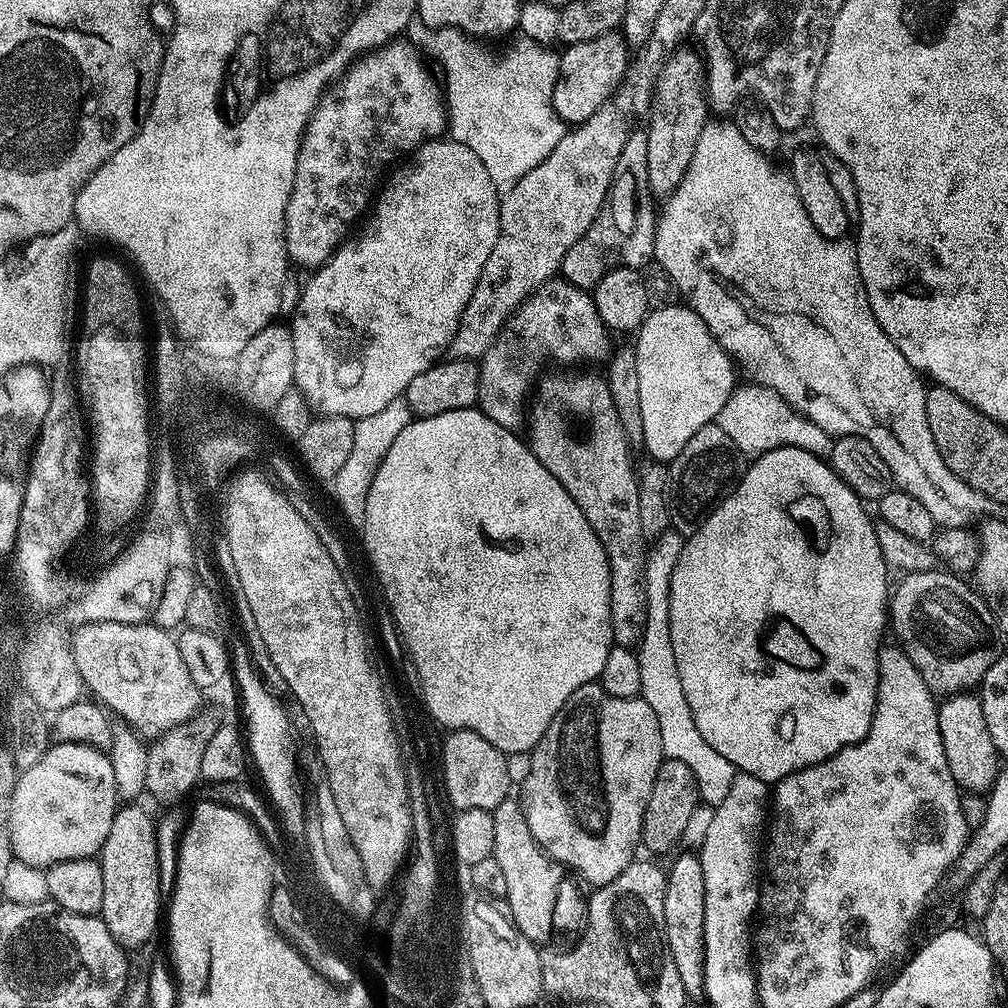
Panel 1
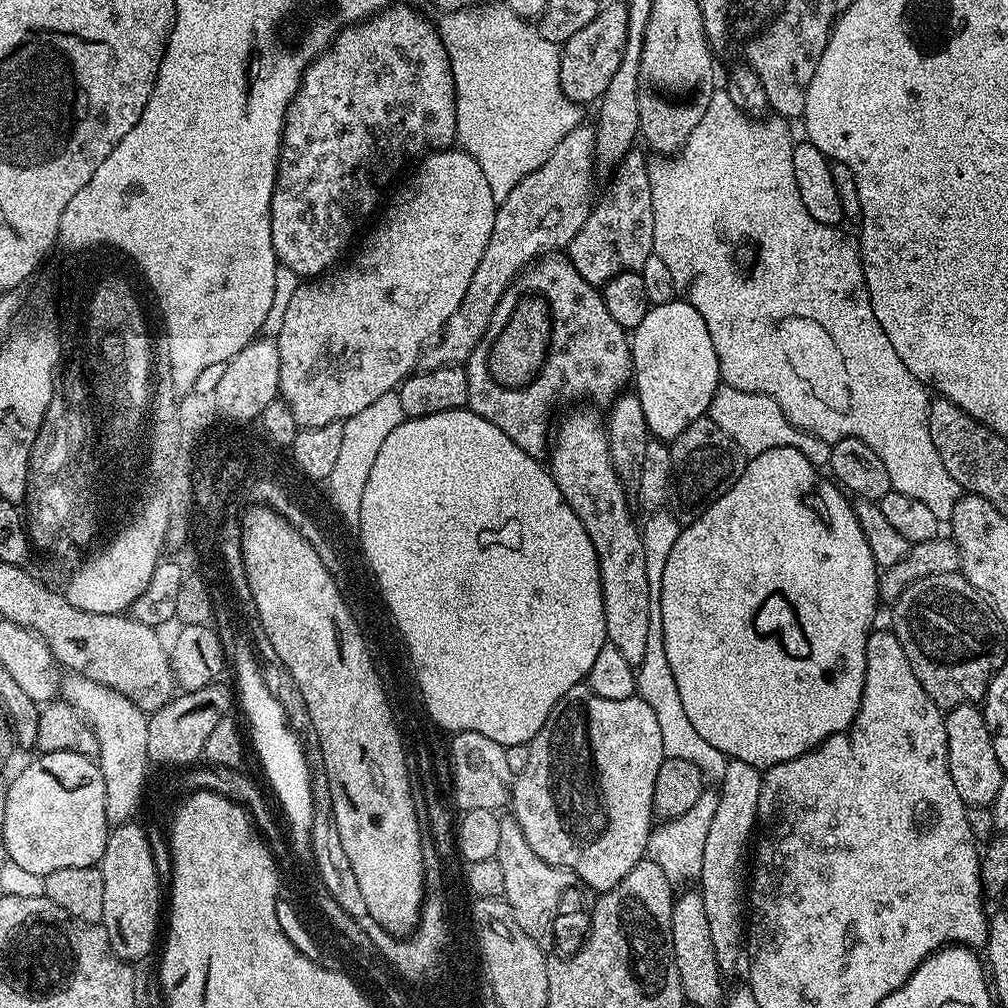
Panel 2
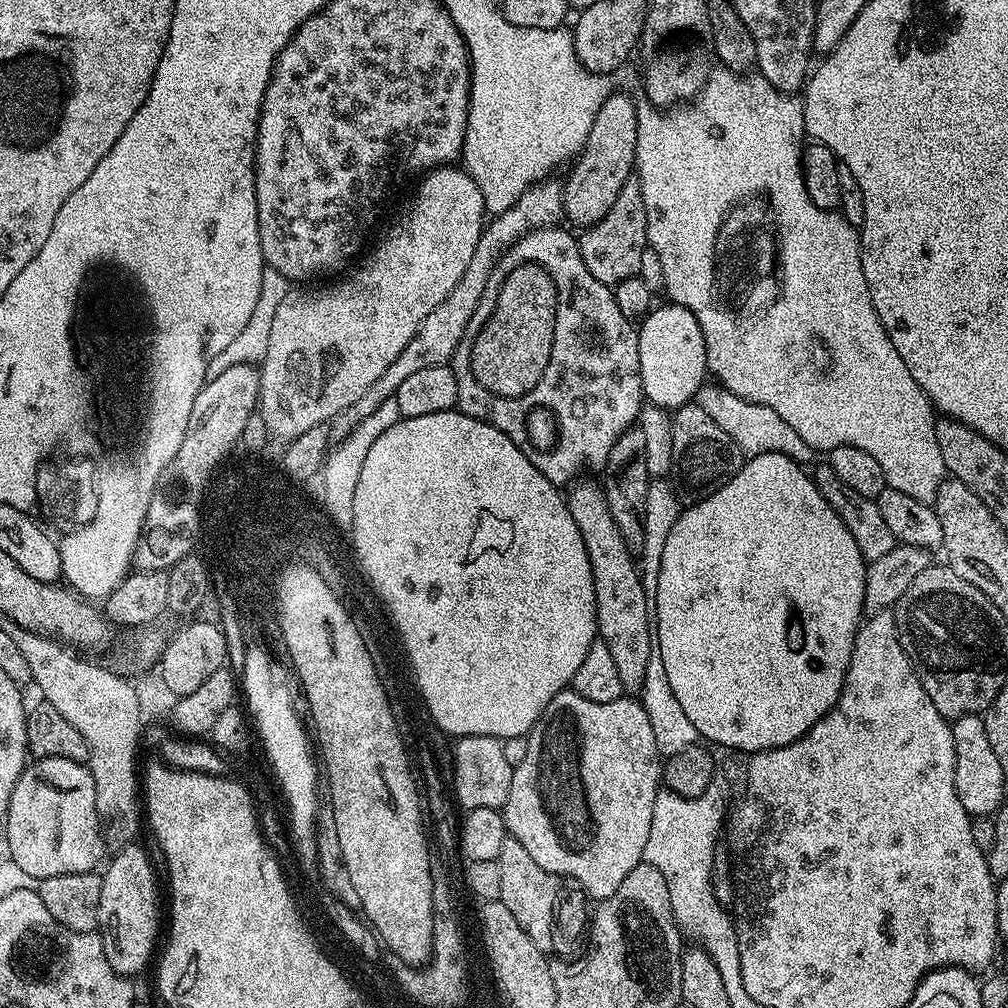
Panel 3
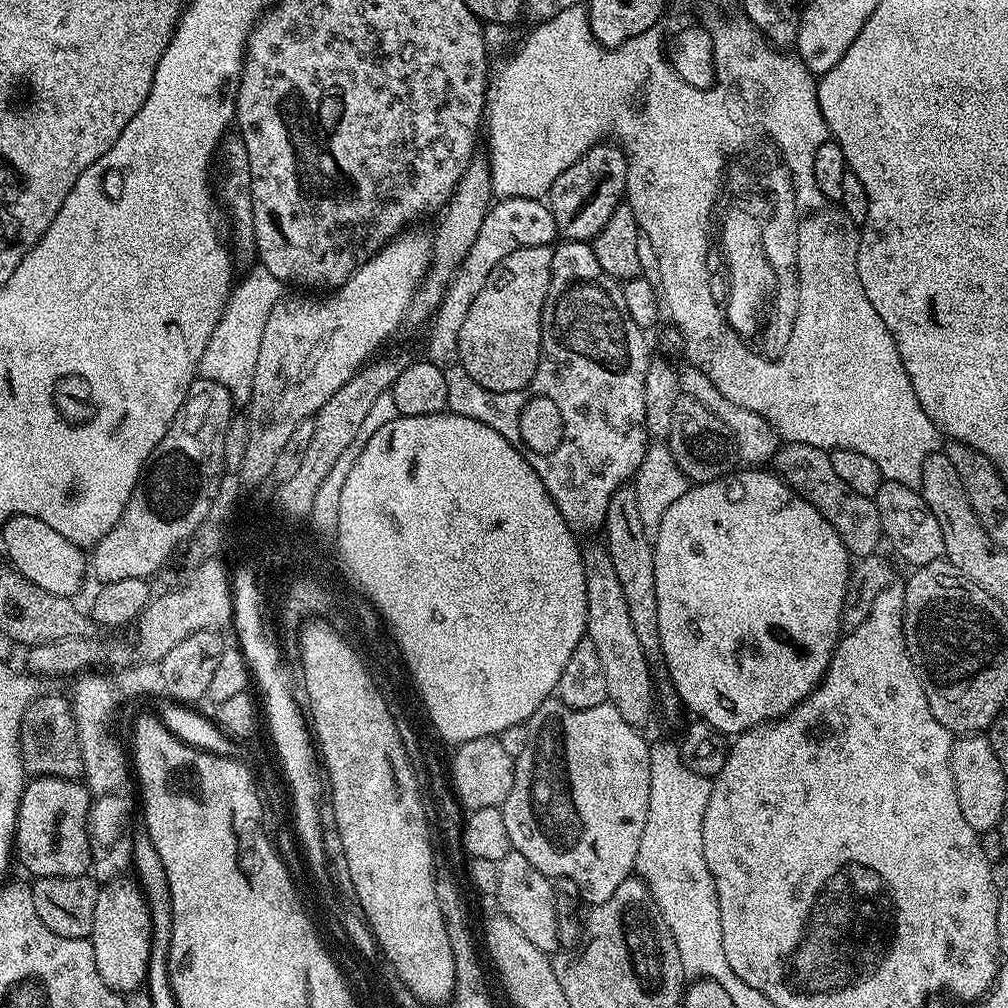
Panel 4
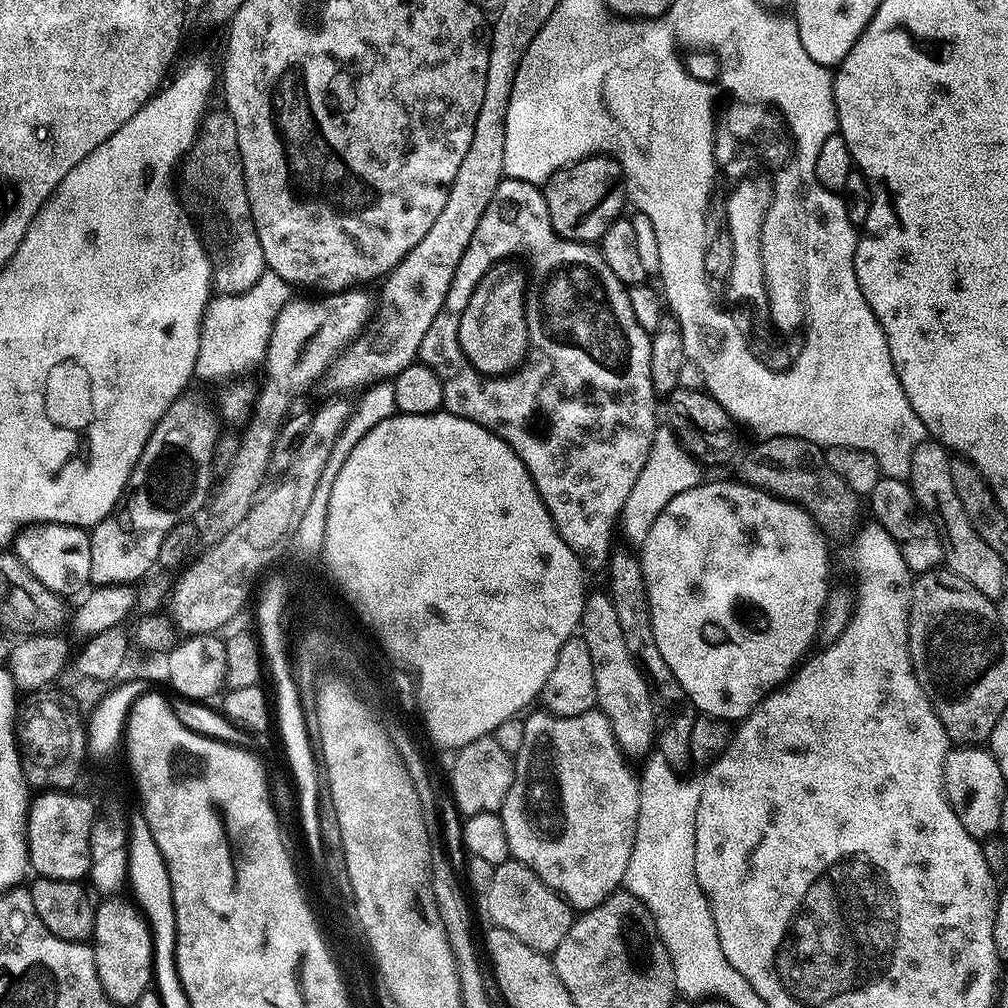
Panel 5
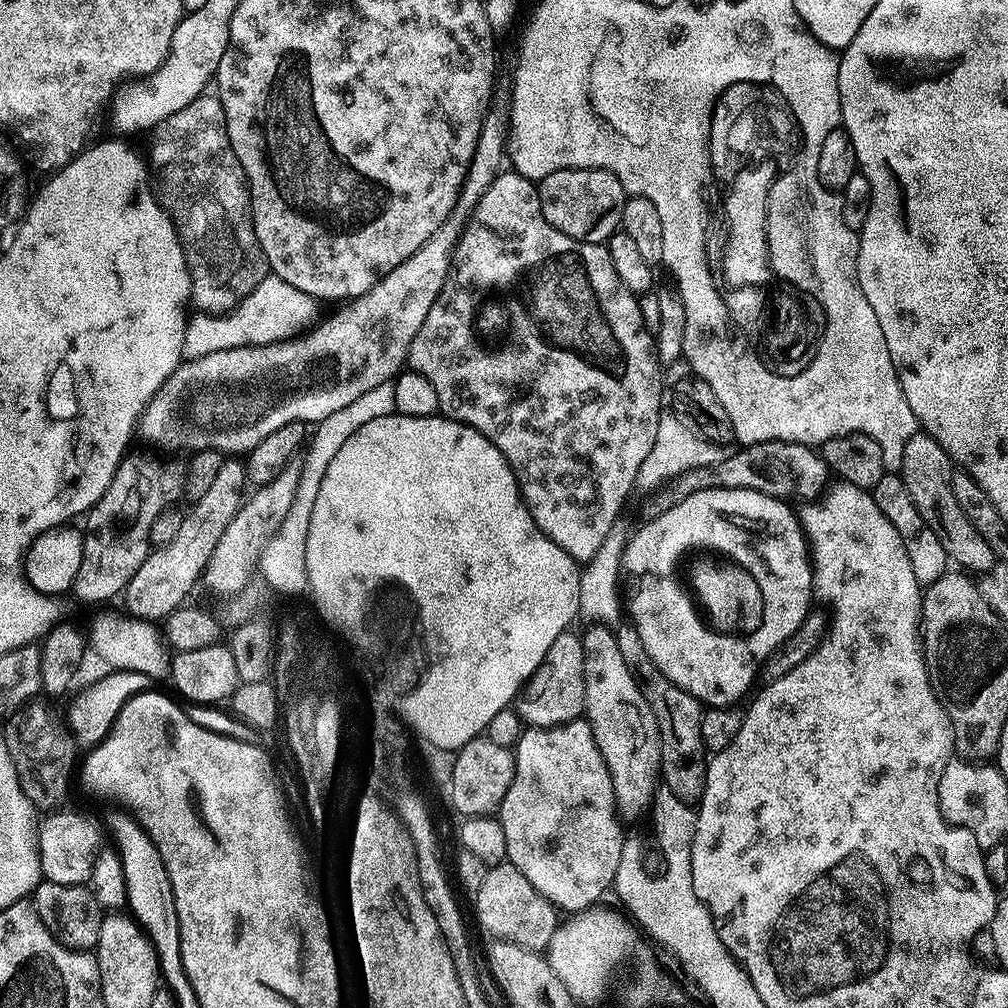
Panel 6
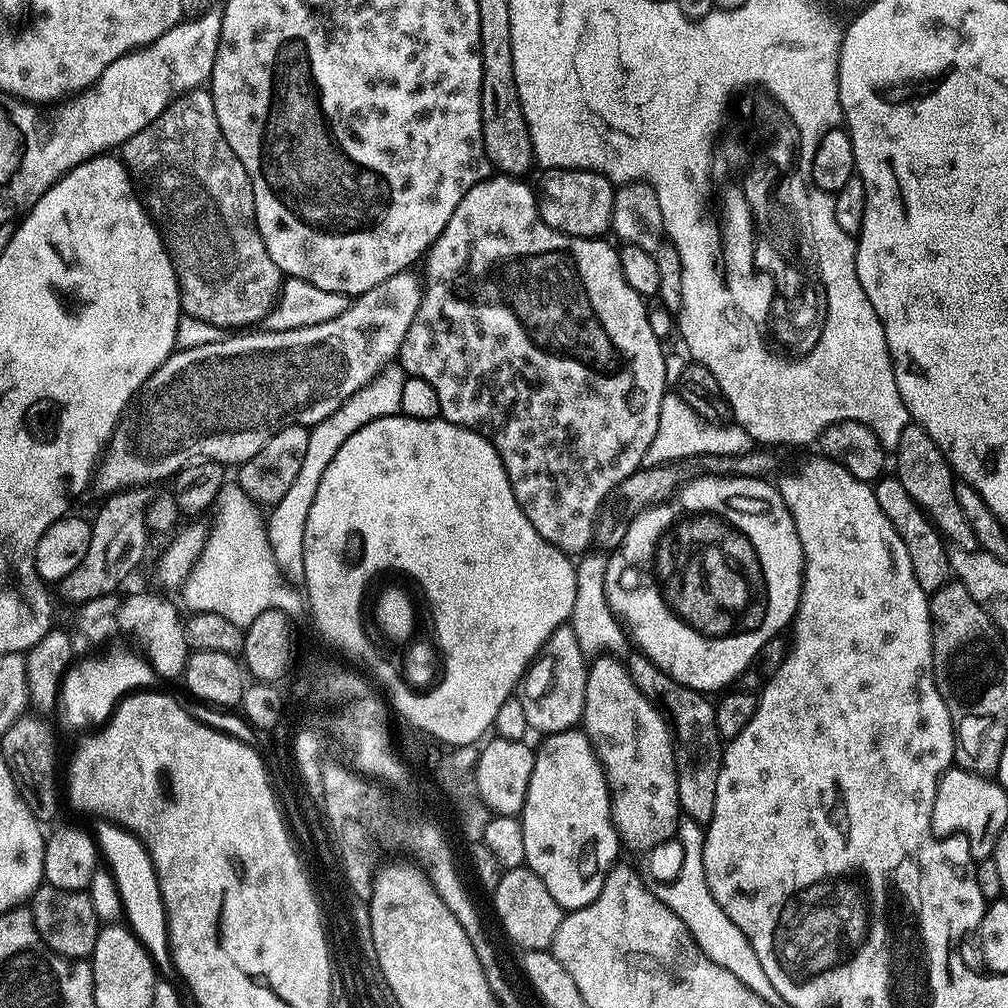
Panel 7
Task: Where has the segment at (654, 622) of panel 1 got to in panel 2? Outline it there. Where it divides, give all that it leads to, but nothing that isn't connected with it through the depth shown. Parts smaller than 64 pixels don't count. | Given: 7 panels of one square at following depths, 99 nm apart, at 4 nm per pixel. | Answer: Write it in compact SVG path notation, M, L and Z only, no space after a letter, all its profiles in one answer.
M668 510L653 511L649 520L642 524L640 537L642 550L646 554L646 582L650 582L650 630L646 633L646 655L638 665L636 674L636 690L641 700L654 710L654 718L658 718L658 727L662 733L662 750L667 758L682 758L686 762L694 762L704 775L705 781L719 782L724 779L728 757L723 756L694 726L690 726L690 718L686 718L686 709L682 707L682 698L678 698L678 685L674 683L674 674L670 670L670 662L666 659L666 646L662 638L662 570L666 570L666 558L670 558L670 550L674 542L678 542L678 534L682 527L668 513Z

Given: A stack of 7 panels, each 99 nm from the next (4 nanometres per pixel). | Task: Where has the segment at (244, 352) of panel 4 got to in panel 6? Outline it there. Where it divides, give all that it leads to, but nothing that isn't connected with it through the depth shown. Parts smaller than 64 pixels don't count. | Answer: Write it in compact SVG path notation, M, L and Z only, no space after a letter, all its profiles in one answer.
M269 274L260 280L256 289L231 312L209 314L197 311L196 316L189 315L184 322L182 357L184 360L193 360L218 350L266 346L279 340L295 338L317 323L316 307L318 301L315 296L306 294L290 286L290 282Z

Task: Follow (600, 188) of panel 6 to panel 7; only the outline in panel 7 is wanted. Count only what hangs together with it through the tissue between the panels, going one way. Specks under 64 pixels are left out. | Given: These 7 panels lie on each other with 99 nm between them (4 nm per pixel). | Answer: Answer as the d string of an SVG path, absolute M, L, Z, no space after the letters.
M549 168L543 173L540 185L535 185L536 205L542 222L567 236L600 238L612 227L612 207L616 197L614 186L602 174L587 172L581 168Z

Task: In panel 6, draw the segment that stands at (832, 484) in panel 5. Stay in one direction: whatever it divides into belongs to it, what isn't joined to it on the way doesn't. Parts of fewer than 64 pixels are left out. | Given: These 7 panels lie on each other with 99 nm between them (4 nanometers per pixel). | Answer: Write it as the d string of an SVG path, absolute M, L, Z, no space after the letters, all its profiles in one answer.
M767 440L737 449L737 452L729 456L721 455L708 464L694 466L671 477L657 492L647 495L650 496L646 500L647 515L659 515L678 502L690 498L690 494L711 488L749 488L785 502L791 501L791 496L808 502L821 495L826 486L824 482L830 478L828 463L823 455L807 444Z

